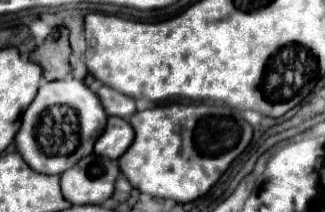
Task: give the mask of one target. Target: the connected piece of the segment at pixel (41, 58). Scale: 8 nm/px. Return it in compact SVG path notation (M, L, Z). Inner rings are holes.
M58 28L52 32L42 46L38 46L30 58L42 66L46 80L58 80L64 78L70 68L70 44L68 44L68 30Z

